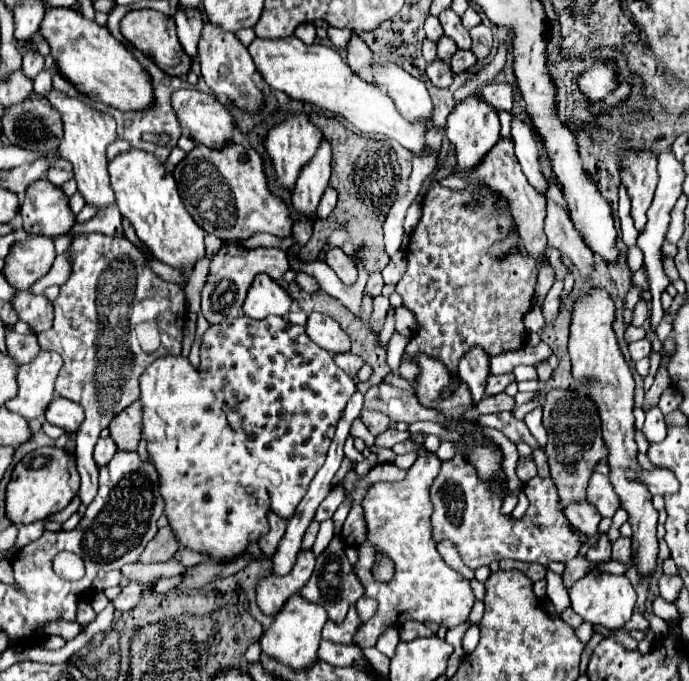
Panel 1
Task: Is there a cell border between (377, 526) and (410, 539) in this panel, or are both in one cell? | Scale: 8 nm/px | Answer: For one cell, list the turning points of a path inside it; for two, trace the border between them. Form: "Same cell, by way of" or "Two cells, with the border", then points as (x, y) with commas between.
Same cell, by way of (393, 535)

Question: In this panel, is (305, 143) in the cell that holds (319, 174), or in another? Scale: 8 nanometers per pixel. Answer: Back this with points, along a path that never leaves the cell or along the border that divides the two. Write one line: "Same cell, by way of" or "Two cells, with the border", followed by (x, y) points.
Two cells, with the border (293, 192), (299, 180), (301, 169), (315, 156), (317, 149), (319, 149), (322, 143), (322, 138)

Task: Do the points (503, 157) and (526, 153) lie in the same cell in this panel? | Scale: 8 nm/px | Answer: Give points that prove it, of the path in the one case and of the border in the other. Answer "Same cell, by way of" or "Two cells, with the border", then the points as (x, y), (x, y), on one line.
Two cells, with the border (512, 140), (515, 155), (521, 164), (521, 169), (527, 181), (543, 197), (547, 197)

